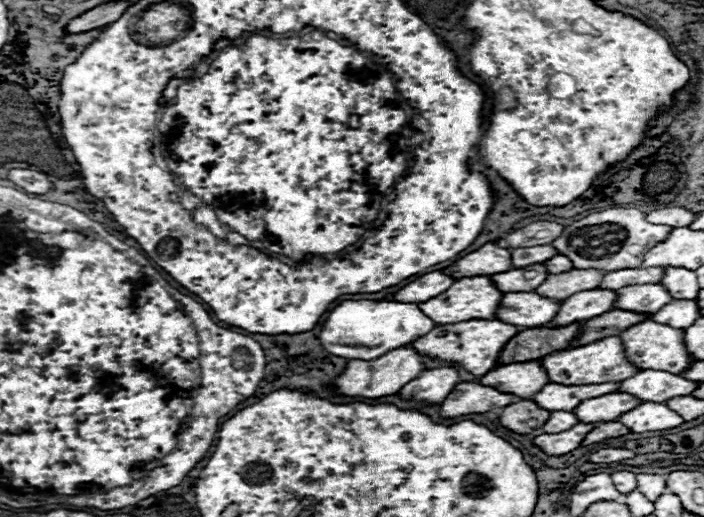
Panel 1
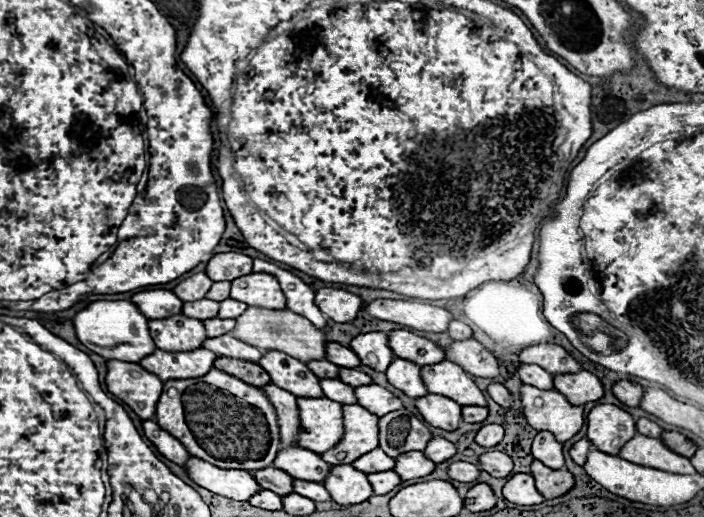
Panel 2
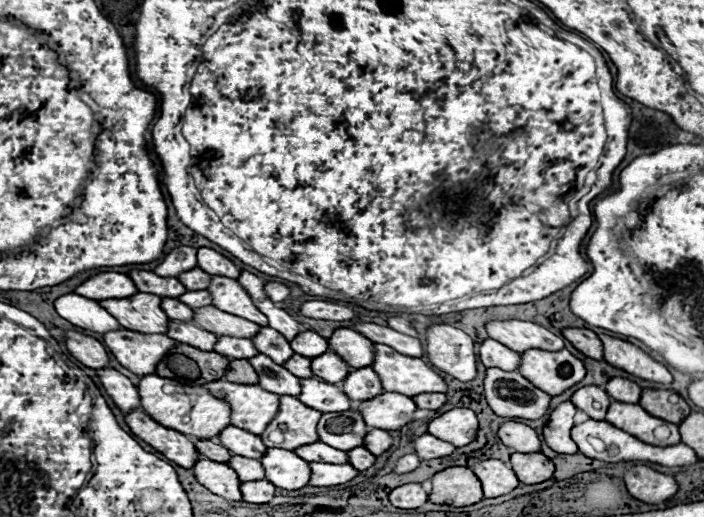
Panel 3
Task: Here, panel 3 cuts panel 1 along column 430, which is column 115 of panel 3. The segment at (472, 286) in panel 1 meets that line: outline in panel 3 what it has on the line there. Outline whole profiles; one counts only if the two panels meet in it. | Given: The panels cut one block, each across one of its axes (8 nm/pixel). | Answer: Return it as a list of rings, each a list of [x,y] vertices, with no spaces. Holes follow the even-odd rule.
[[[136,292],[128,298],[118,300],[102,300],[102,308],[106,308],[116,320],[120,320],[122,328],[144,332],[144,334],[164,334],[168,316],[160,310],[160,296]]]

